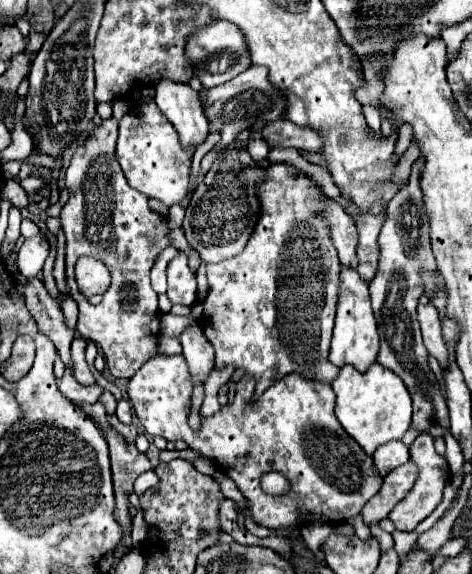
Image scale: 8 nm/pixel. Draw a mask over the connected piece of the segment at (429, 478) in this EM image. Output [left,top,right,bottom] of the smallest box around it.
[390,434,450,530]

